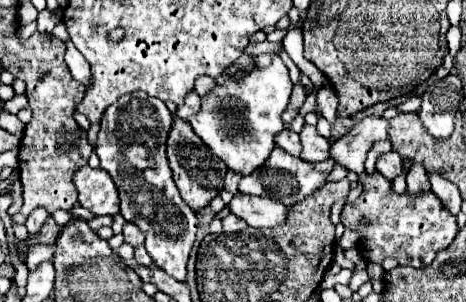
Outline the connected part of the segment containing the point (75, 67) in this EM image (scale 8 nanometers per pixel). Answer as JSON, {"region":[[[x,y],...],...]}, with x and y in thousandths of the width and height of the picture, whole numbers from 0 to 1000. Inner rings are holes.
{"region":[[[155,132],[142,139],[142,212],[155,238],[155,252],[180,278],[180,285],[193,285],[197,278],[197,245],[193,245],[193,212],[185,205],[185,192],[163,166]]]}

